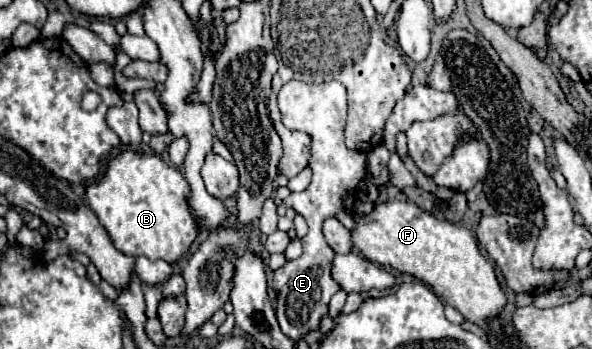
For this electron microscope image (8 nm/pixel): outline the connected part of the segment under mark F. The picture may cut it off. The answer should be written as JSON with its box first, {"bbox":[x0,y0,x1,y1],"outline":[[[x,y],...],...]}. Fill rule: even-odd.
{"bbox":[352,201,506,323],"outline":[[[410,201],[376,203],[366,215],[354,213],[352,245],[372,263],[392,267],[424,281],[446,305],[458,309],[472,323],[498,315],[506,305],[506,295],[496,279],[490,259],[486,259],[472,233],[460,225],[440,221]]]}

